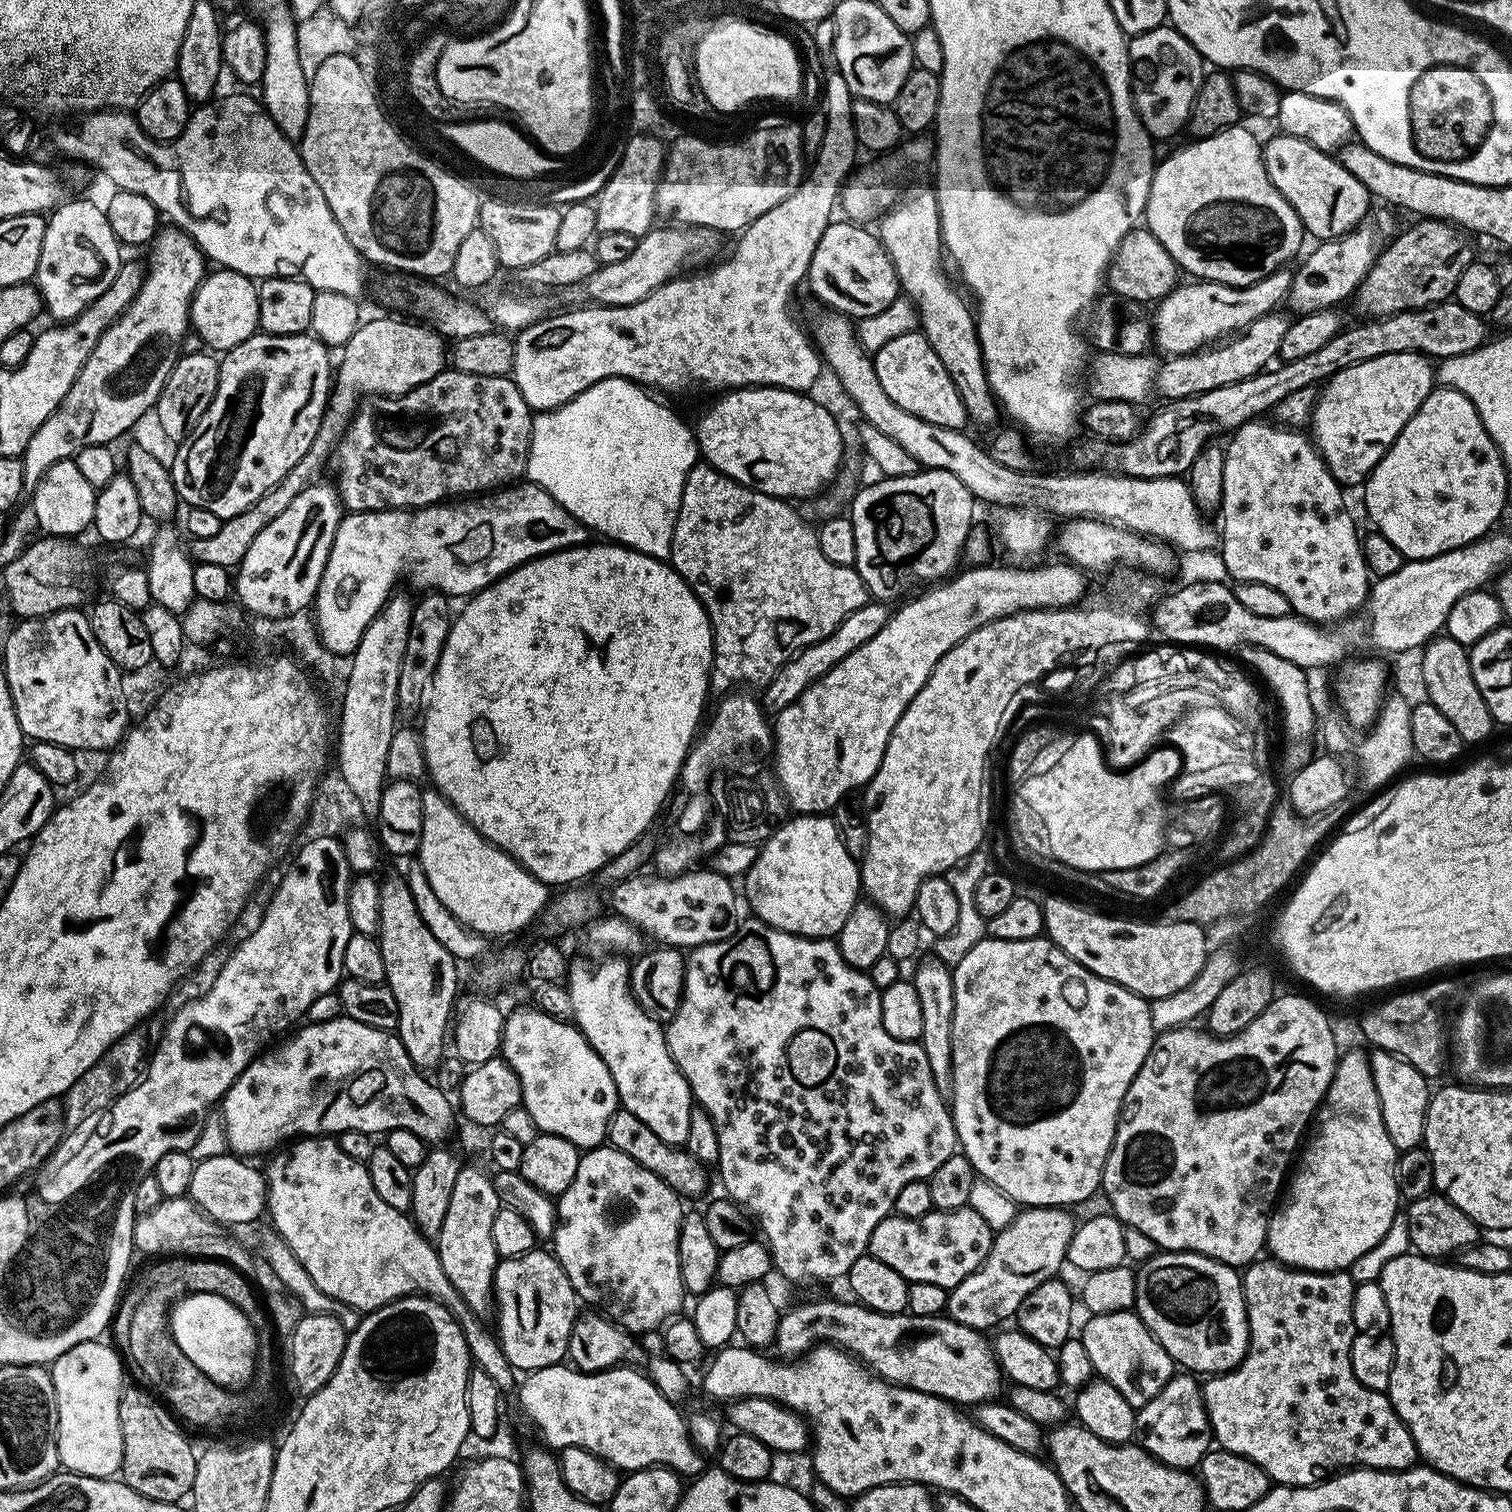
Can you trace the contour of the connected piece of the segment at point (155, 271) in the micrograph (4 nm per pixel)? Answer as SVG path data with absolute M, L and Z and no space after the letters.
M175 226L161 227L152 238L150 251L152 253L148 256L148 264L146 263L146 275L138 294L122 315L104 331L102 338L98 338L90 358L86 358L82 370L74 378L62 402L52 411L50 418L46 418L42 426L38 426L38 430L24 447L22 459L25 493L30 494L35 490L50 466L73 459L79 448L95 444L111 445L112 440L118 439L123 432L130 431L147 412L149 415L155 409L156 399L162 394L172 368L181 355L180 343L183 336L190 331L192 299L200 283L204 281L206 257L199 246Z

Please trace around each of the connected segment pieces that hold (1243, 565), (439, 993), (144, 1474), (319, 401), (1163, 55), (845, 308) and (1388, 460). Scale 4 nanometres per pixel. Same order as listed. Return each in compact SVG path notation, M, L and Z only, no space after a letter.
M1257 418L1254 420L1249 420L1248 423L1244 424L1240 428L1237 428L1235 432L1231 433L1230 439L1232 441L1227 441L1226 447L1224 449L1224 473L1222 474L1222 486L1224 487L1224 493L1222 494L1222 502L1218 509L1219 515L1224 515L1224 532L1222 528L1222 539L1218 544L1218 552L1224 555L1224 568L1233 576L1233 581L1236 582L1262 582L1266 586L1274 586L1274 590L1278 590L1282 593L1284 597L1290 602L1293 611L1303 617L1305 620L1309 620L1312 623L1323 623L1323 624L1333 624L1341 620L1346 620L1353 615L1357 610L1363 609L1365 600L1368 599L1368 594L1370 591L1370 573L1366 562L1364 561L1364 549L1362 547L1361 537L1358 535L1356 537L1356 524L1352 521L1352 516L1350 513L1344 509L1344 492L1345 489L1341 486L1338 481L1330 474L1330 470L1324 464L1324 460L1321 458L1320 453L1316 451L1315 443L1303 431L1293 430L1291 428L1285 428L1283 426L1277 426L1275 423L1269 422L1267 424L1267 419Z
M403 875L380 880L378 939L382 962L386 962L386 987L394 994L394 1002L398 1002L398 1026L395 1031L416 1067L429 1070L444 1056L450 1021L458 1004L456 987L460 984L460 972L450 950L444 949L434 939L434 934L426 930L426 922L418 918L414 894L410 894L410 886Z
M125 1387L120 1394L122 1462L119 1475L124 1483L146 1498L167 1504L183 1501L194 1486L197 1449L192 1449L191 1442L184 1437L181 1421L151 1392L135 1387Z
M263 330L257 331L256 335L246 338L246 342L223 353L222 359L219 361L218 390L214 394L206 414L202 414L202 418L198 418L198 422L192 427L191 434L175 445L176 453L173 454L172 460L170 459L172 481L176 487L177 497L183 503L185 500L185 505L218 514L221 520L229 520L234 514L242 514L242 510L246 510L254 502L258 502L258 498L262 498L262 494L266 494L266 490L270 490L270 486L274 486L274 482L278 482L278 478L282 478L282 474L286 474L286 470L290 470L290 466L294 466L294 462L298 462L302 458L302 454L306 454L306 450L310 450L310 442L314 442L314 434L318 434L318 426L322 422L322 414L328 408L328 397L334 383L334 364L333 361L332 364L328 361L328 355L330 355L329 349L323 342L317 340L315 335L272 336Z
M1161 26L1128 40L1128 62L1132 65L1132 100L1148 135L1160 141L1181 131L1206 75L1206 61L1199 50L1175 28Z
M833 222L828 229L818 238L818 250L814 250L814 258L808 267L806 277L807 287L812 287L812 292L821 300L821 305L827 306L833 312L839 312L849 318L859 318L878 314L878 310L886 310L901 295L900 279L896 277L896 271L892 265L892 259L880 242L879 235L875 231L867 232L867 227L856 222Z
M1436 386L1433 387L1430 395L1424 399L1418 411L1412 415L1410 422L1406 422L1406 426L1400 431L1396 441L1388 447L1388 453L1381 458L1376 469L1369 474L1362 491L1364 491L1364 508L1368 511L1369 518L1376 523L1373 524L1375 531L1381 532L1404 555L1405 561L1410 561L1434 558L1438 554L1446 554L1450 550L1466 548L1476 540L1481 540L1483 536L1489 535L1501 523L1506 511L1508 483L1510 483L1510 477L1507 474L1504 460L1500 456L1500 450L1487 432L1486 426L1483 425L1474 402L1466 394L1460 393L1458 389Z

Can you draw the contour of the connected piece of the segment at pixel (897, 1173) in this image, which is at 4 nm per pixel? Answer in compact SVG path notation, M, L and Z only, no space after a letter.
M748 918L745 924L743 921L737 927L736 932L730 934L725 940L714 941L712 944L701 944L699 947L693 947L687 953L684 965L684 997L680 1000L680 1005L674 1014L674 1018L667 1021L664 1030L666 1046L678 1066L678 1070L682 1070L682 1074L690 1086L693 1101L699 1107L703 1108L706 1114L710 1114L710 1118L714 1122L714 1130L718 1134L718 1142L720 1143L718 1171L720 1171L720 1180L724 1183L725 1190L728 1191L725 1192L727 1199L735 1201L751 1217L755 1227L757 1229L760 1227L761 1233L759 1232L759 1235L762 1237L764 1243L768 1245L768 1252L772 1255L773 1269L777 1273L780 1271L786 1279L793 1280L796 1284L808 1284L812 1279L843 1281L847 1277L850 1266L854 1266L854 1262L858 1262L858 1258L867 1253L870 1234L874 1234L874 1226L878 1226L878 1222L882 1222L893 1211L894 1198L898 1198L902 1186L906 1186L915 1180L927 1180L929 1176L934 1174L934 1170L938 1170L938 1166L942 1166L942 1162L946 1162L946 1158L950 1158L958 1148L956 1127L952 1121L952 1114L945 1097L938 1090L938 1086L934 1082L934 1074L930 1074L930 1062L926 1062L926 1050L922 1050L922 1046L917 1041L899 1040L890 1034L886 1034L886 1026L882 1026L880 993L881 989L874 986L874 982L868 977L867 971L852 968L845 962L840 953L839 943L835 939L795 936L789 932L772 928L770 925L762 923L761 920Z

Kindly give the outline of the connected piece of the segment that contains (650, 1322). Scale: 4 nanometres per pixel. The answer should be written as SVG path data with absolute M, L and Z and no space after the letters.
M601 1146L587 1149L578 1162L578 1174L574 1174L574 1182L570 1182L567 1190L555 1201L556 1231L554 1241L556 1240L556 1248L554 1247L554 1255L562 1266L566 1278L570 1278L570 1286L576 1291L577 1297L583 1303L584 1300L588 1303L585 1305L595 1306L608 1319L633 1334L652 1332L656 1327L659 1329L661 1326L667 1325L679 1313L676 1311L683 1306L684 1299L686 1299L682 1270L680 1269L680 1255L678 1254L678 1238L680 1237L680 1227L686 1215L686 1208L683 1208L680 1203L682 1203L681 1197L666 1182L662 1182L662 1178L650 1174L650 1170L646 1170L638 1162L634 1162L634 1158L626 1158L626 1154L622 1154L617 1148Z

